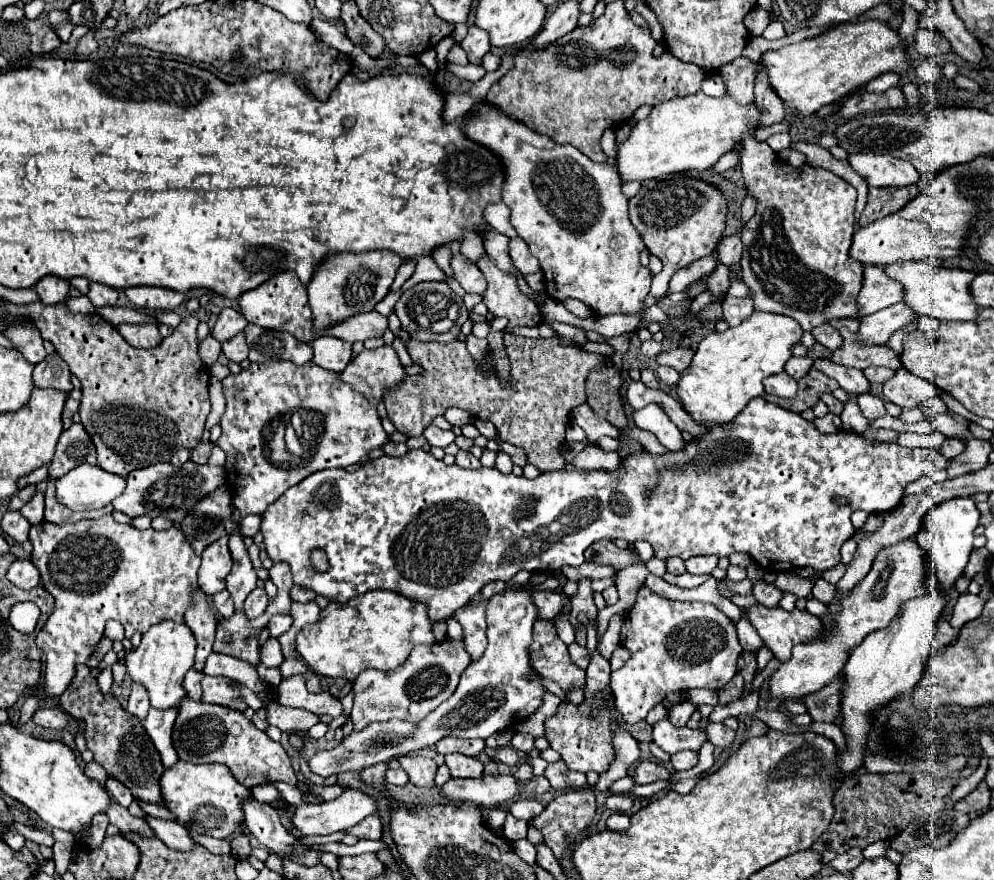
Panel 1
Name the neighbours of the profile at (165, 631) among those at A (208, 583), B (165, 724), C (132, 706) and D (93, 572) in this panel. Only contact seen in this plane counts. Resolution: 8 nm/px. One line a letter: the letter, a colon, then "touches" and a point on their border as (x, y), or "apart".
A: apart
B: touches (165, 709)
C: touches (146, 692)
D: touches (163, 621)

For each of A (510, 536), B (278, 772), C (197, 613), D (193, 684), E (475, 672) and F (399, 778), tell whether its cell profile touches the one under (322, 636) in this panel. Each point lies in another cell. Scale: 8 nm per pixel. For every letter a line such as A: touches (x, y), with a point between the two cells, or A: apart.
A: touches (391, 591)
B: apart
C: apart
D: apart
E: apart
F: apart

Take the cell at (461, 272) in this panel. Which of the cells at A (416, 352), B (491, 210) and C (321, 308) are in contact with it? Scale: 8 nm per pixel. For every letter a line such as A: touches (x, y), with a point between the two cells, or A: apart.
A: apart
B: apart
C: apart

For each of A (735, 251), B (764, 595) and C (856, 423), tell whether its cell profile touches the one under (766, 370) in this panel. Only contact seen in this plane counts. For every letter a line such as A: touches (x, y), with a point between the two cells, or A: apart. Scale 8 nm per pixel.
A: apart
B: apart
C: apart

